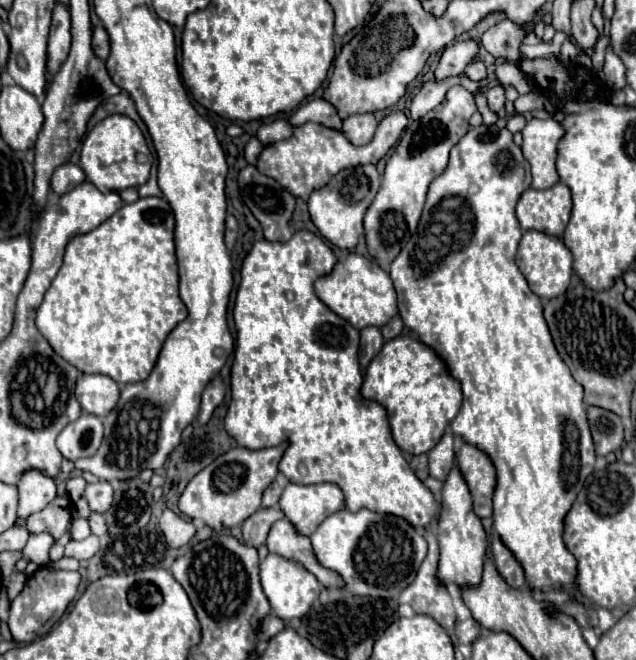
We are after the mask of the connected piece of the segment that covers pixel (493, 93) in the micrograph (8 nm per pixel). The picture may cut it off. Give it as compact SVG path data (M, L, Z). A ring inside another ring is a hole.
M498 84L486 90L486 98L488 98L488 108L490 108L492 112L500 112L500 110L504 108L504 104L506 104L504 90L502 90L502 86L498 86Z

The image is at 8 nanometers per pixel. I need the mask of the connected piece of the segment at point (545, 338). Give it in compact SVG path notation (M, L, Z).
M482 124L478 128L470 128L466 132L466 136L450 150L448 168L432 180L432 184L428 188L428 198L426 198L426 206L424 206L418 230L412 234L412 238L400 250L400 254L394 258L394 262L390 266L390 278L392 278L394 288L398 292L398 314L402 316L404 324L420 338L422 344L426 344L428 348L432 348L440 356L440 360L446 364L452 378L456 378L462 386L464 400L462 400L462 408L460 408L458 416L450 424L452 432L456 436L460 436L464 442L468 442L468 444L480 448L484 454L488 454L488 458L492 460L492 464L496 468L496 488L494 488L494 496L492 496L492 504L494 504L492 528L498 532L502 544L514 554L514 558L522 566L526 582L532 590L552 592L552 590L560 588L562 592L574 596L576 590L578 590L578 586L576 586L578 562L562 540L562 528L564 528L562 518L570 510L570 506L574 504L576 494L584 486L584 480L592 474L596 454L594 454L594 444L592 444L592 436L590 436L590 428L588 428L588 420L586 420L586 408L584 408L584 402L582 402L582 386L572 378L568 366L564 366L562 358L558 356L558 352L554 348L554 342L552 342L552 336L550 336L548 326L546 326L544 316L542 316L542 302L528 288L528 282L522 276L522 272L518 270L516 260L514 260L518 242L522 238L522 230L520 230L518 218L514 214L514 208L516 208L516 202L518 202L520 194L528 188L526 168L528 168L528 162L524 160L520 148L514 144L512 134L506 128L498 128L496 124L494 126L484 126Z

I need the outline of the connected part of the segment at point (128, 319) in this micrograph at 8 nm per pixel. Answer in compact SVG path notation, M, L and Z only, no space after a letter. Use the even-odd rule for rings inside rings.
M138 198L132 204L124 204L98 228L68 242L64 264L38 308L36 326L56 354L80 372L106 374L118 384L128 384L148 378L166 336L186 314L186 306L178 296L174 214L164 198Z

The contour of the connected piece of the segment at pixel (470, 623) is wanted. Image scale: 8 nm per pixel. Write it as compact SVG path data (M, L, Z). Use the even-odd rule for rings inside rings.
M470 618L466 622L458 622L456 624L456 634L458 634L462 644L466 644L466 642L472 644L482 634L482 628L480 628L480 624L474 618Z

